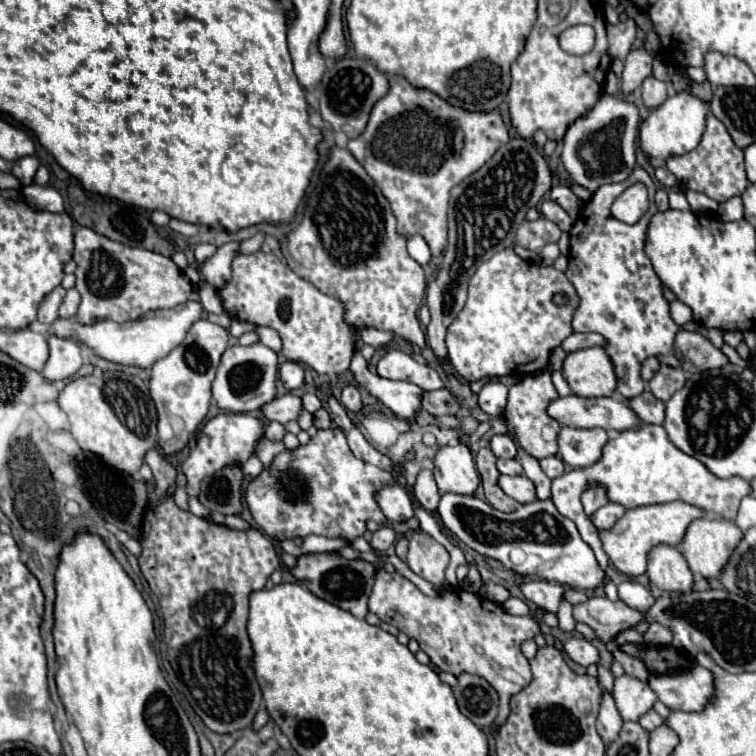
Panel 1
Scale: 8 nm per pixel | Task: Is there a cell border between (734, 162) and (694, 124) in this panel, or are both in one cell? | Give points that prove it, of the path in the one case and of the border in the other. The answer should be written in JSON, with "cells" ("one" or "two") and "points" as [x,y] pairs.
{"cells":"two","points":[[665,166],[667,159],[671,159],[674,156],[683,156],[685,153],[691,153],[693,149],[697,148],[705,132],[706,118],[711,113]]}

